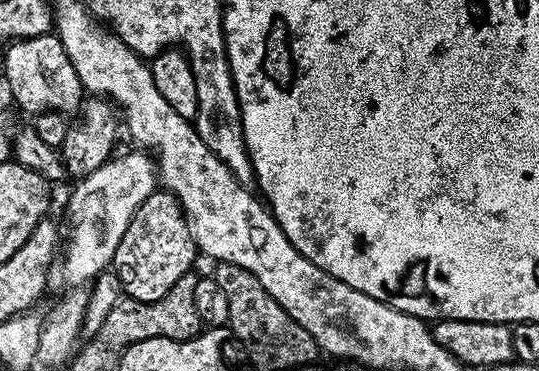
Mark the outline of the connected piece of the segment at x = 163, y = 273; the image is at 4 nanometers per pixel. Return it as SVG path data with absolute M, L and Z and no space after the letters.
M157 189L152 192L150 197L146 197L146 201L142 201L142 205L134 213L130 225L126 225L126 233L122 233L122 245L118 245L111 266L120 279L120 286L127 298L149 303L150 301L158 301L158 297L166 297L166 293L170 293L174 284L183 275L189 274L193 270L192 262L195 259L198 259L196 243L192 239L188 222L179 201L176 200L176 196L171 191Z

